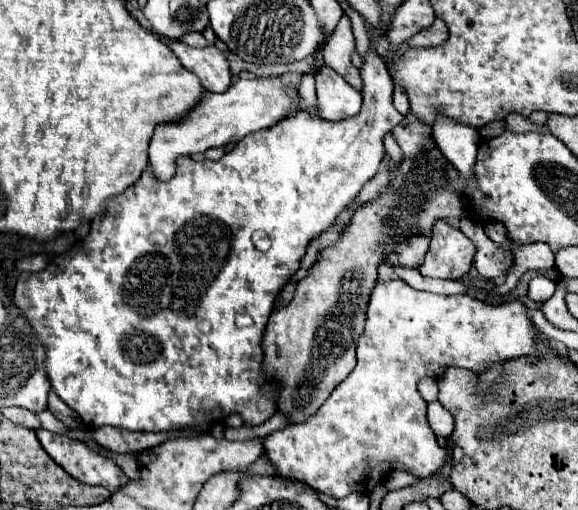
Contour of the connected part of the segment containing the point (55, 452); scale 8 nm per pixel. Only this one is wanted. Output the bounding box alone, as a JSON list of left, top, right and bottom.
[37,430,127,492]

